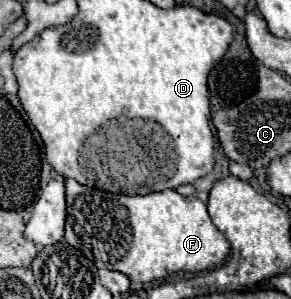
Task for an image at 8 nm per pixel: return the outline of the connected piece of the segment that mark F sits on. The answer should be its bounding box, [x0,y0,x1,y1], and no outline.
[64,178,230,282]

